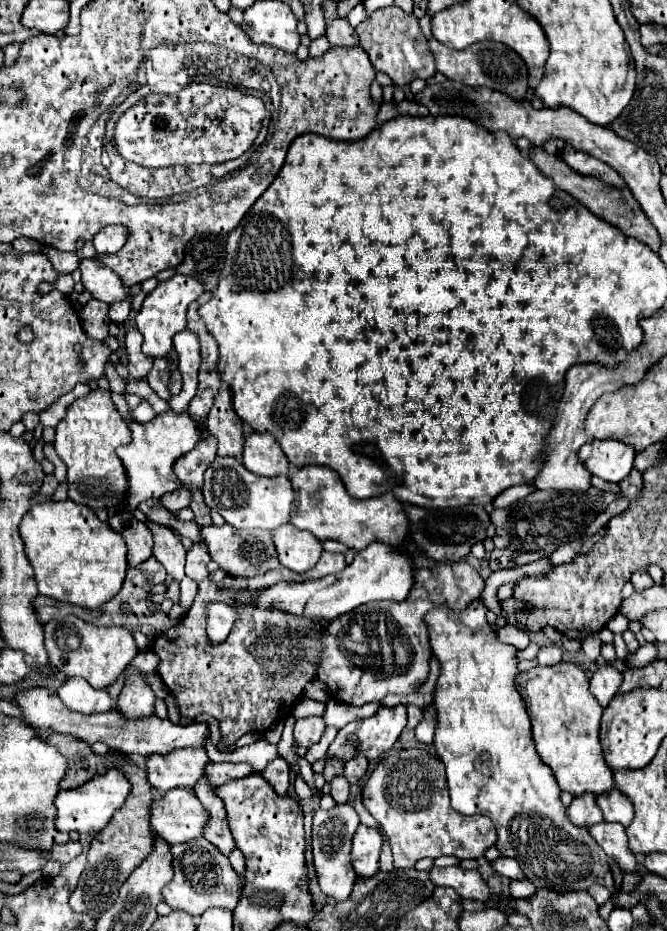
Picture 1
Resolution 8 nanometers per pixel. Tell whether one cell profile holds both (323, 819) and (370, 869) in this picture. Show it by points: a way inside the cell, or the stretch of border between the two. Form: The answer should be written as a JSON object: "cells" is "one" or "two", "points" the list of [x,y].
{"cells":"two","points":[[358,877],[351,861],[351,845],[357,827],[360,824],[365,824],[365,826],[376,828],[383,834]]}

